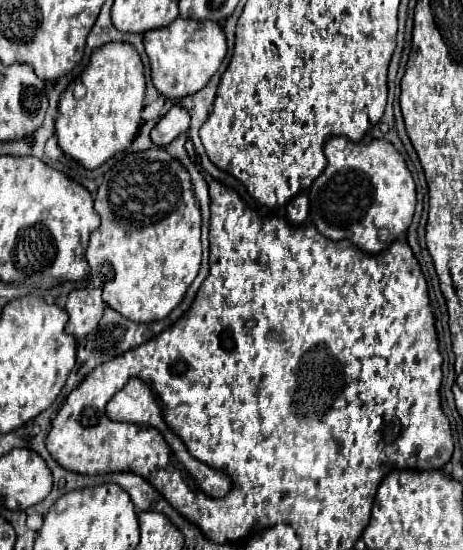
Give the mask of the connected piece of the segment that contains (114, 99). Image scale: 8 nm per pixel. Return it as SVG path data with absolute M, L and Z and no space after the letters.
M127 42L99 46L93 50L89 66L61 94L59 118L55 122L59 148L89 170L101 166L133 142L141 126L143 100L143 62L135 46Z

